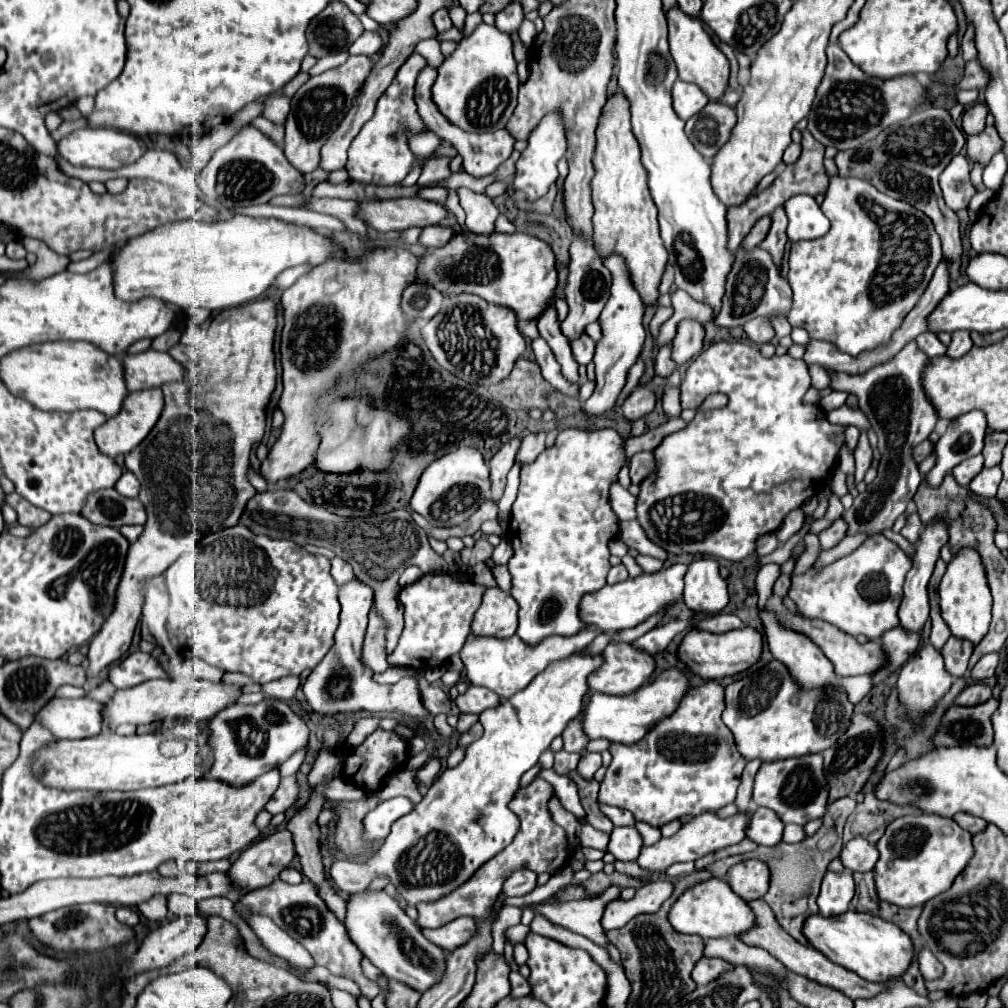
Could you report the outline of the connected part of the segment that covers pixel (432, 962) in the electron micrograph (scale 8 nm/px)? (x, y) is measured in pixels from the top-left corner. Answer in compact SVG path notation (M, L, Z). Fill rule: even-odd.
M364 890L350 896L346 928L360 952L390 980L402 980L402 984L410 984L410 988L426 992L430 986L438 984L446 972L446 952L426 940L420 928L400 910L398 902L382 890Z

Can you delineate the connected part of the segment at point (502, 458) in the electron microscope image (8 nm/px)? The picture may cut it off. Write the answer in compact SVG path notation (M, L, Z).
M512 438L510 442L506 442L490 460L490 482L492 482L492 500L500 500L504 488L506 488L506 476L510 472L510 468L516 462L516 454L520 448L522 440L520 438Z

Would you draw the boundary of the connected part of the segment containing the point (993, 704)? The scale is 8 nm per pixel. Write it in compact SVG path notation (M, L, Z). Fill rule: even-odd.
M990 698L978 706L952 706L934 738L936 746L992 746L992 714L998 708L998 700Z

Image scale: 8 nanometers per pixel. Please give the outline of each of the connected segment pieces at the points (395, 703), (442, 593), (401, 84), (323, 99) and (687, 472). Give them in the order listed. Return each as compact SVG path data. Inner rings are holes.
M352 580L340 588L340 606L342 606L340 626L334 636L334 646L320 660L320 664L312 670L306 684L302 686L312 712L320 716L334 716L338 712L348 714L348 712L360 712L360 710L376 712L376 714L388 712L388 714L400 714L400 716L412 718L416 724L424 726L432 718L432 714L426 712L426 708L420 702L416 676L410 674L392 686L378 684L372 678L374 672L362 660L362 638L366 636L366 628L368 628L368 612L372 608L372 590L358 580Z
M430 572L414 584L404 586L398 596L400 604L404 606L404 632L394 654L390 654L388 660L396 666L416 670L442 666L446 660L462 650L484 592L486 586L450 572Z
M412 54L406 64L398 70L394 82L390 88L380 96L376 104L376 114L370 122L364 124L360 134L354 138L350 150L348 150L348 162L346 162L346 172L354 182L362 184L374 184L374 186L394 186L400 184L408 172L420 164L424 166L432 158L454 158L458 152L450 142L442 142L438 146L438 152L432 152L430 156L418 160L414 152L410 150L410 134L422 134L428 132L424 120L418 114L418 108L414 104L414 84L422 68L426 68L426 58L420 54Z
M350 56L342 66L326 70L318 76L310 76L310 80L292 98L292 108L284 124L286 128L284 154L300 174L316 170L320 160L320 148L328 140L330 132L338 128L346 112L350 112L350 104L354 102L358 88L362 88L362 84L366 82L370 68L374 68L374 60L370 56Z
M718 342L712 344L710 348L706 348L704 352L700 352L688 366L684 380L680 384L680 402L682 409L696 409L704 401L706 396L714 394L714 392L724 392L728 396L728 404L720 410L710 410L710 412L698 412L696 418L680 432L674 432L670 436L666 436L660 446L652 452L654 460L656 460L656 472L654 478L643 480L639 485L640 491L636 500L636 514L638 514L638 524L642 526L642 530L646 532L646 536L658 544L660 548L664 548L668 554L708 554L708 556L716 556L716 558L724 558L724 560L746 560L748 556L752 556L756 552L756 542L760 536L770 534L774 530L778 530L778 526L782 524L782 520L786 518L788 512L792 512L794 508L800 508L802 502L806 498L812 498L814 494L818 494L818 490L826 484L832 466L834 466L834 458L838 452L838 446L844 442L844 426L832 426L826 420L826 414L822 412L820 406L812 406L808 402L804 402L804 394L808 390L810 384L810 374L808 374L808 366L804 360L794 360L792 356L772 356L772 358L764 358L760 354L760 350L754 344L740 344L740 342Z

